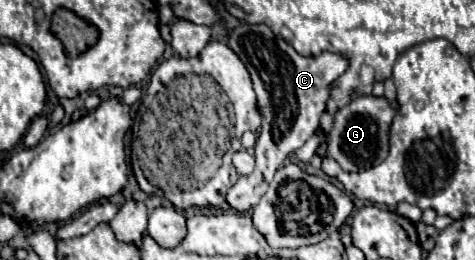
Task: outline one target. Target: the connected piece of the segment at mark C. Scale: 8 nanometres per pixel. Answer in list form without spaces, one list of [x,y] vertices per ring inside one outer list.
[[[240,23],[234,27],[228,37],[228,47],[246,65],[258,99],[258,111],[262,115],[262,125],[254,147],[256,169],[252,175],[240,177],[238,183],[234,183],[226,193],[228,205],[234,211],[244,213],[252,209],[266,193],[276,169],[284,165],[288,153],[302,147],[318,131],[320,117],[326,111],[326,103],[330,99],[330,87],[348,69],[348,59],[330,51],[324,51],[316,57],[300,55],[292,45],[288,45],[282,37],[276,37],[270,27],[262,23]]]

